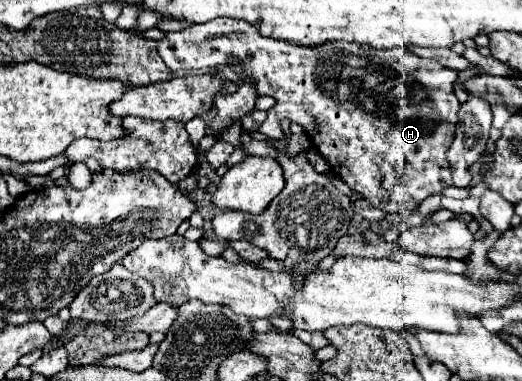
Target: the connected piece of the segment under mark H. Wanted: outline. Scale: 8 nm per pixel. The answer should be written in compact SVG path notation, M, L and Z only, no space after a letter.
M219 17L219 21L207 21L207 25L191 25L179 33L167 33L165 39L157 41L159 55L163 57L165 65L171 71L181 71L181 69L205 69L205 67L215 67L227 61L231 55L239 57L241 63L245 65L245 71L257 85L259 95L271 95L277 103L267 111L267 119L259 125L259 133L269 135L269 137L281 137L281 119L289 119L291 123L299 123L309 137L311 145L327 159L331 165L331 173L339 175L353 191L361 193L363 199L367 199L373 207L379 207L387 213L399 213L403 209L415 209L425 197L429 195L439 195L443 189L453 185L451 179L451 169L447 169L447 151L451 147L451 141L455 139L455 125L457 125L457 111L459 111L459 99L453 93L453 83L457 79L457 71L443 67L435 59L421 59L417 55L411 55L407 47L403 49L371 49L369 45L355 45L355 41L327 41L323 45L313 45L307 49L305 45L291 45L291 41L275 41L273 37L263 37L255 25L247 25L247 21L227 21L227 17Z

